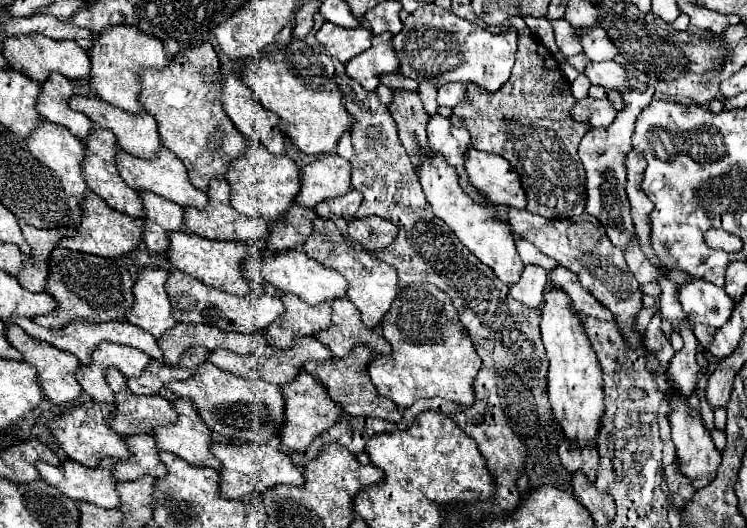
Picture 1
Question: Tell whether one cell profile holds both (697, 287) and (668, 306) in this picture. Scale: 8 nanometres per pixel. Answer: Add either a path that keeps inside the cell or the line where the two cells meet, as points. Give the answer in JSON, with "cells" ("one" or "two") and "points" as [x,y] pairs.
{"cells":"two","points":[[676,285],[677,300],[679,301],[679,304],[681,304],[682,306],[686,320]]}

